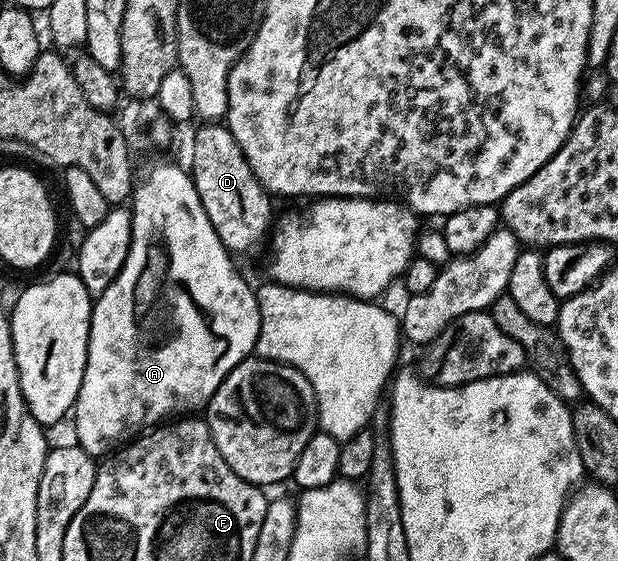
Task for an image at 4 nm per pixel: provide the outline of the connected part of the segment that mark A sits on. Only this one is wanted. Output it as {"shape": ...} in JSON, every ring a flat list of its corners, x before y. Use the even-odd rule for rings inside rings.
{"shape":[[153,164,145,177,136,181,131,197,131,211,133,225,131,226,130,250,123,262,118,276,101,296,93,301,93,313,89,323,89,345,87,346,87,366,83,370,83,386,79,386,77,402,73,405,71,421,77,431,76,443,88,456,105,458,114,450,122,447,126,442,134,439,138,434,168,421,170,418,181,418,186,414,197,412,208,405,210,398,219,390,219,386,227,378,231,369,246,359,256,349,261,319,257,305,257,293,243,277,237,273,233,265,234,257,223,246,219,234,215,234,215,226,211,226,211,218,207,218,207,210,203,210,203,202,199,202,197,188,193,184,192,175,185,172,177,164]]}

